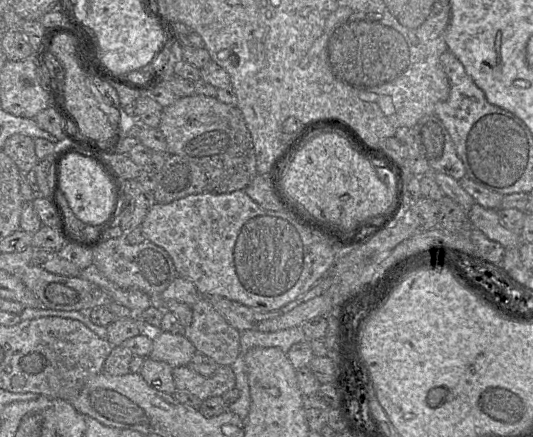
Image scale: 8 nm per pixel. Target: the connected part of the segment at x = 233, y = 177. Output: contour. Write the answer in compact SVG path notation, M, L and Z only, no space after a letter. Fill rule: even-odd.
M195 93L178 97L173 104L162 109L158 129L165 137L167 154L187 158L202 169L207 181L207 192L204 193L223 194L244 190L257 175L252 137L237 106L225 104L215 97Z

